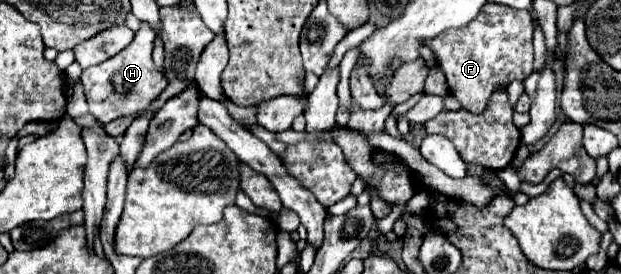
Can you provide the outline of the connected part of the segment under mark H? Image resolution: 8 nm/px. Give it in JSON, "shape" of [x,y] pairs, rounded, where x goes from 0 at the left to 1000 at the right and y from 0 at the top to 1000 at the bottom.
{"shape":[[[230,80],[227,109],[217,124],[214,153],[198,190],[192,190],[169,234],[134,255],[130,292],[134,292],[137,350],[143,372],[143,416],[159,453],[176,453],[195,423],[208,423],[208,416],[230,401],[237,380],[243,380],[266,328],[269,292],[250,248],[246,212],[243,212],[246,146],[250,146],[250,117],[240,102],[240,88]]]}

